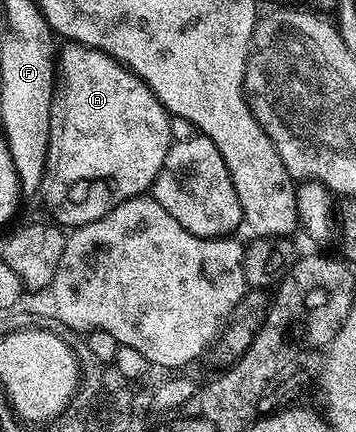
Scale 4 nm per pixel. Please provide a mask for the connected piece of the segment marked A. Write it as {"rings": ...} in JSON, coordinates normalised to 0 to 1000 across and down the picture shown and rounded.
{"rings":[[[202,97],[169,106],[166,208],[149,218],[126,407],[110,444],[126,451],[126,472],[152,500],[140,502],[163,521],[208,530],[289,505],[289,495],[323,477],[382,454],[404,454],[427,438],[458,384],[458,366],[475,354],[478,266],[390,178],[298,120]]]}

